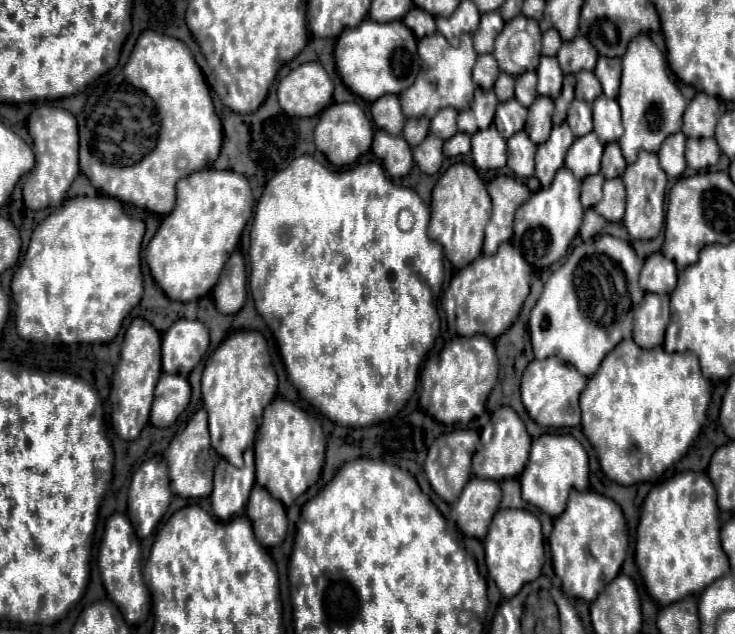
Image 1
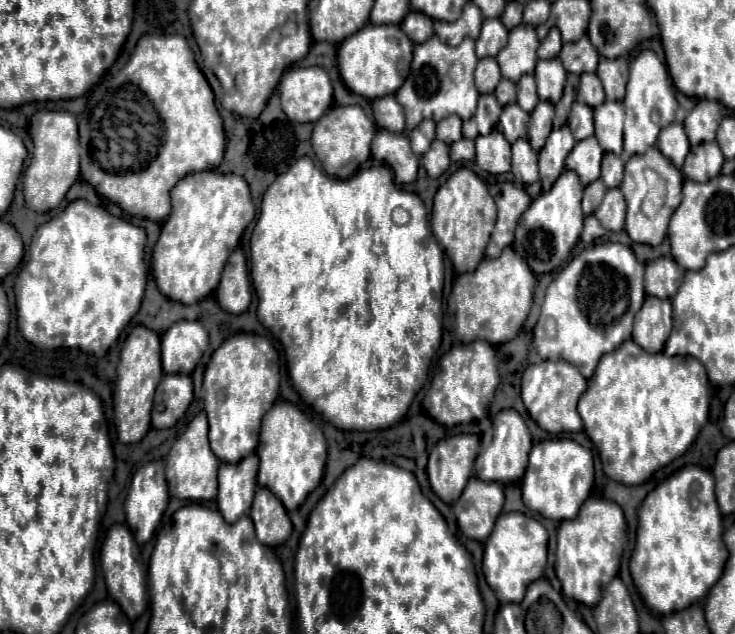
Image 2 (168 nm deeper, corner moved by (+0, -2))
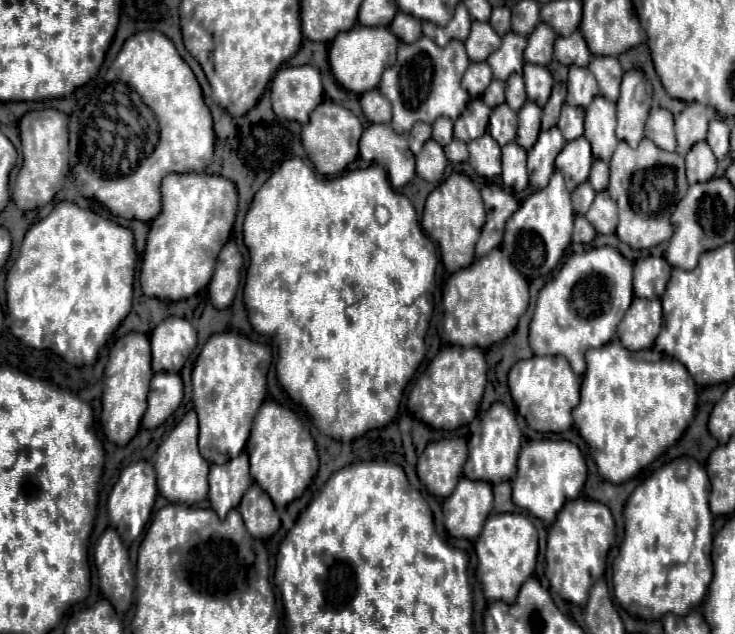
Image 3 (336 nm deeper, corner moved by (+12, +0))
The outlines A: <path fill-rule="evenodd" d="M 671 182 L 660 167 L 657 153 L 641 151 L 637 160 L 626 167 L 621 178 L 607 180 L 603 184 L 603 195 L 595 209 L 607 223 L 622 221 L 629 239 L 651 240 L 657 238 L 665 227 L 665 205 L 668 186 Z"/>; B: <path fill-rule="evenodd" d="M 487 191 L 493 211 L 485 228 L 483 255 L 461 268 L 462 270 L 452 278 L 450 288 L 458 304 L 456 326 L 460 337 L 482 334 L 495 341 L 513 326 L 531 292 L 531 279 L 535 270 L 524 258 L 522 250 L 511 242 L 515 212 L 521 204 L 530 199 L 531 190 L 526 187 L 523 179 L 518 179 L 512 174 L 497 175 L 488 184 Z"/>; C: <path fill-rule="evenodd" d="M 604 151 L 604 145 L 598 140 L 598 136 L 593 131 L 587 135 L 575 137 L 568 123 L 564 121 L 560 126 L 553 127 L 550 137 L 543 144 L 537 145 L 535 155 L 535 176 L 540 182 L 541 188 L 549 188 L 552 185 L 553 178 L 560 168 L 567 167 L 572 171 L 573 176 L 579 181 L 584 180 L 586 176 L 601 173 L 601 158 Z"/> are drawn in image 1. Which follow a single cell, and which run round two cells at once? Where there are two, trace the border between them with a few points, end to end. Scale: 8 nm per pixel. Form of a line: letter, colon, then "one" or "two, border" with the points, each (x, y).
A: two, border (621, 178), (626, 194), (624, 213), (621, 220)
B: two, border (510, 241), (504, 241), (492, 254), (483, 255)
C: two, border (575, 137), (564, 156), (565, 166)

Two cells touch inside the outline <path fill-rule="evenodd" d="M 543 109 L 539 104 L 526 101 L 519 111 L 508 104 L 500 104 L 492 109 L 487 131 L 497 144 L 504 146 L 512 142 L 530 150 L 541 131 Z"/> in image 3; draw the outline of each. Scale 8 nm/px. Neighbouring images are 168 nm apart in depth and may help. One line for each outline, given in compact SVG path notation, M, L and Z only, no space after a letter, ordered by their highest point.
M526 101L523 107L517 111L518 127L516 135L516 143L522 148L530 150L535 144L537 137L541 131L541 117L543 109L539 104Z
M500 104L492 109L487 131L498 145L504 146L516 141L517 127L517 111L509 108L508 104Z

